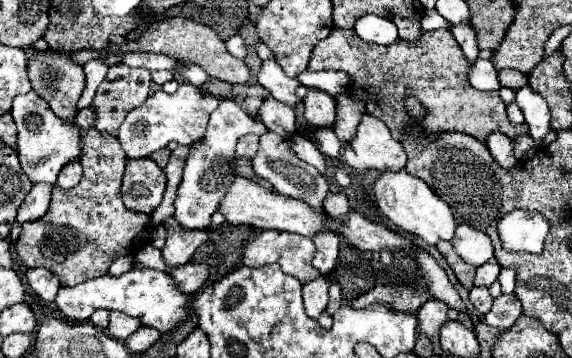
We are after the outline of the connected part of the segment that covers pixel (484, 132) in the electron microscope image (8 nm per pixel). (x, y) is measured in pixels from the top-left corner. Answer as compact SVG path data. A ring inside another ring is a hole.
M334 28L328 38L320 40L314 46L308 62L310 72L346 72L350 78L346 94L362 100L368 114L374 114L376 118L386 122L398 142L408 136L408 126L418 126L420 130L424 130L424 138L428 142L434 142L442 132L470 134L480 142L486 142L492 132L502 132L508 138L528 134L526 124L512 124L508 120L506 104L502 102L498 92L480 92L476 88L470 88L466 80L466 68L470 68L470 62L458 48L458 42L450 32L442 30L422 32L420 38L414 42L398 38L394 44L378 46L360 40L354 30ZM408 96L416 98L424 106L426 116L422 120L408 114L404 104Z

